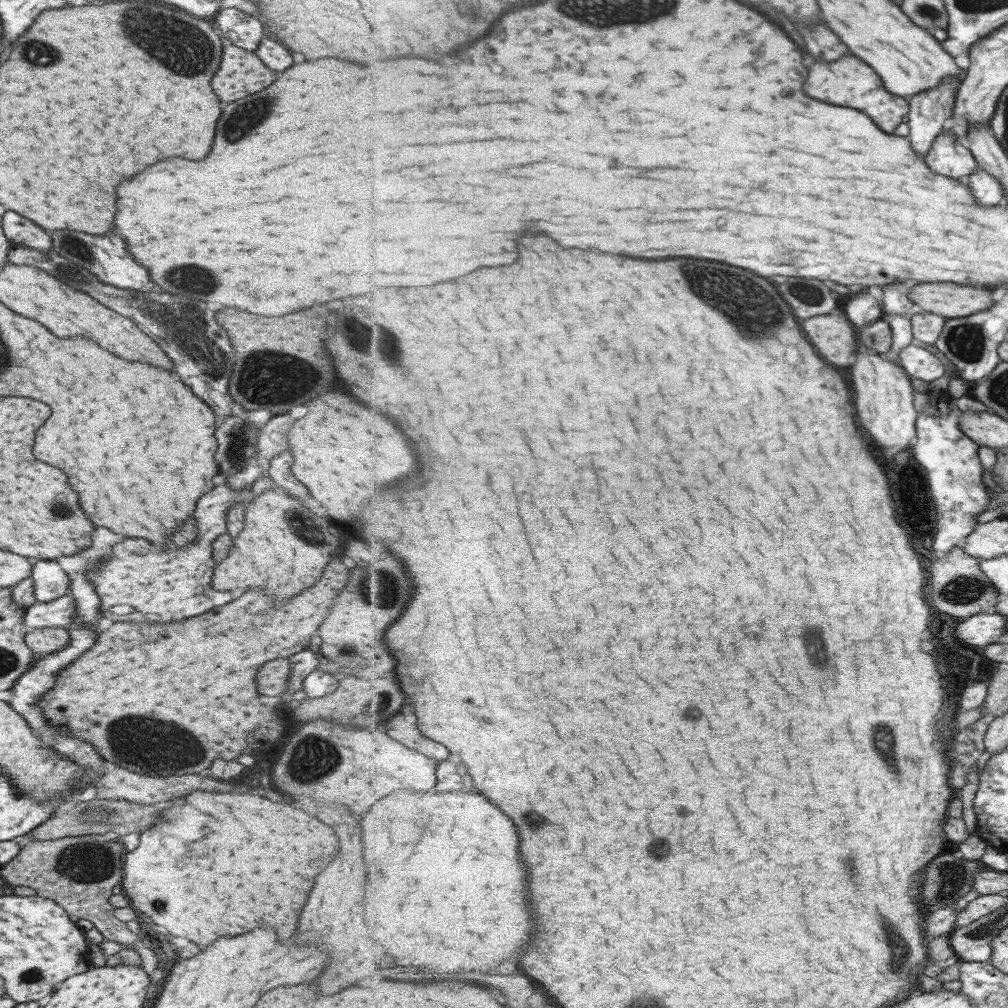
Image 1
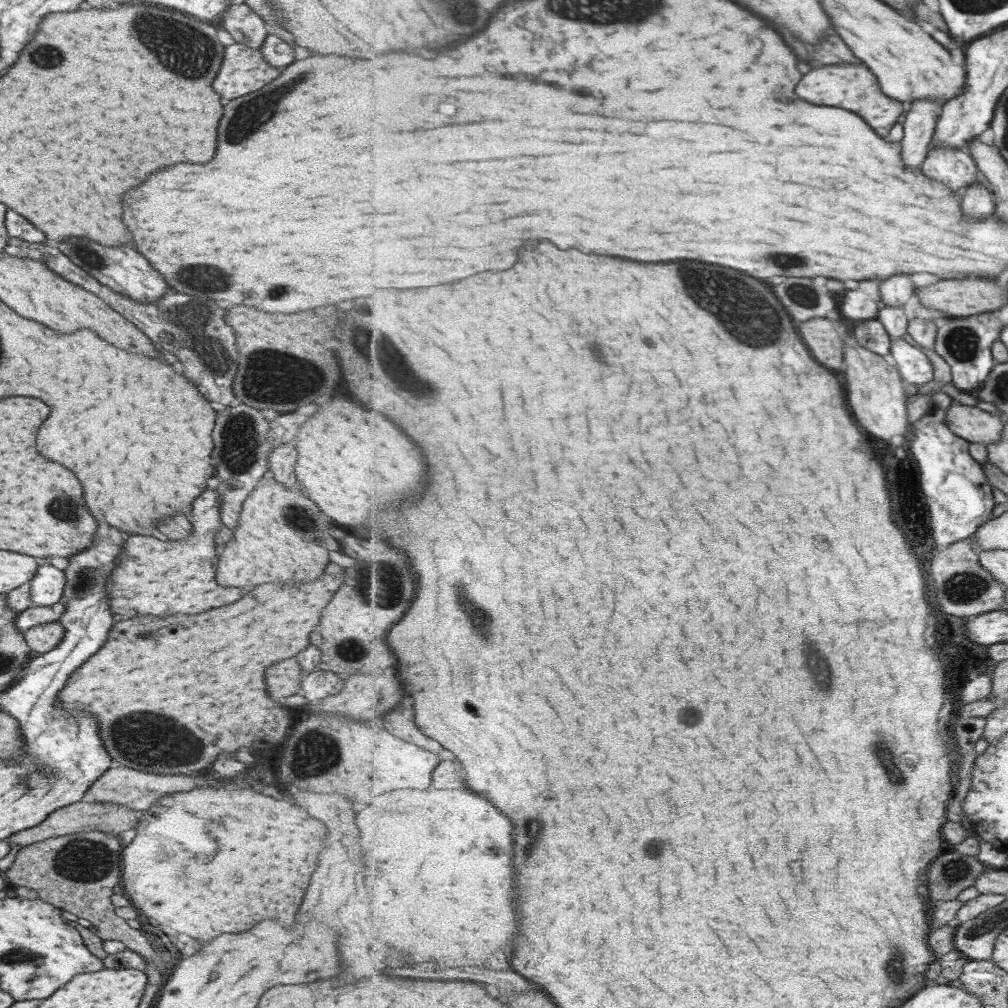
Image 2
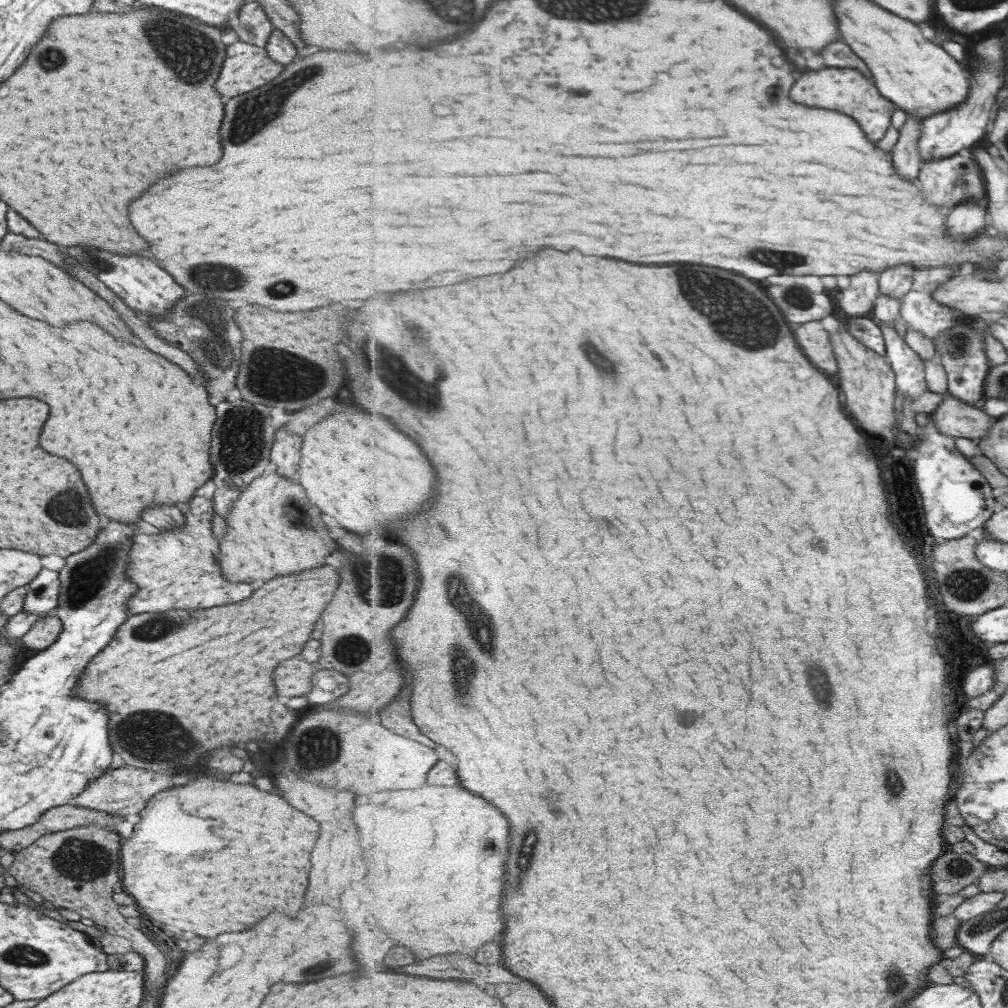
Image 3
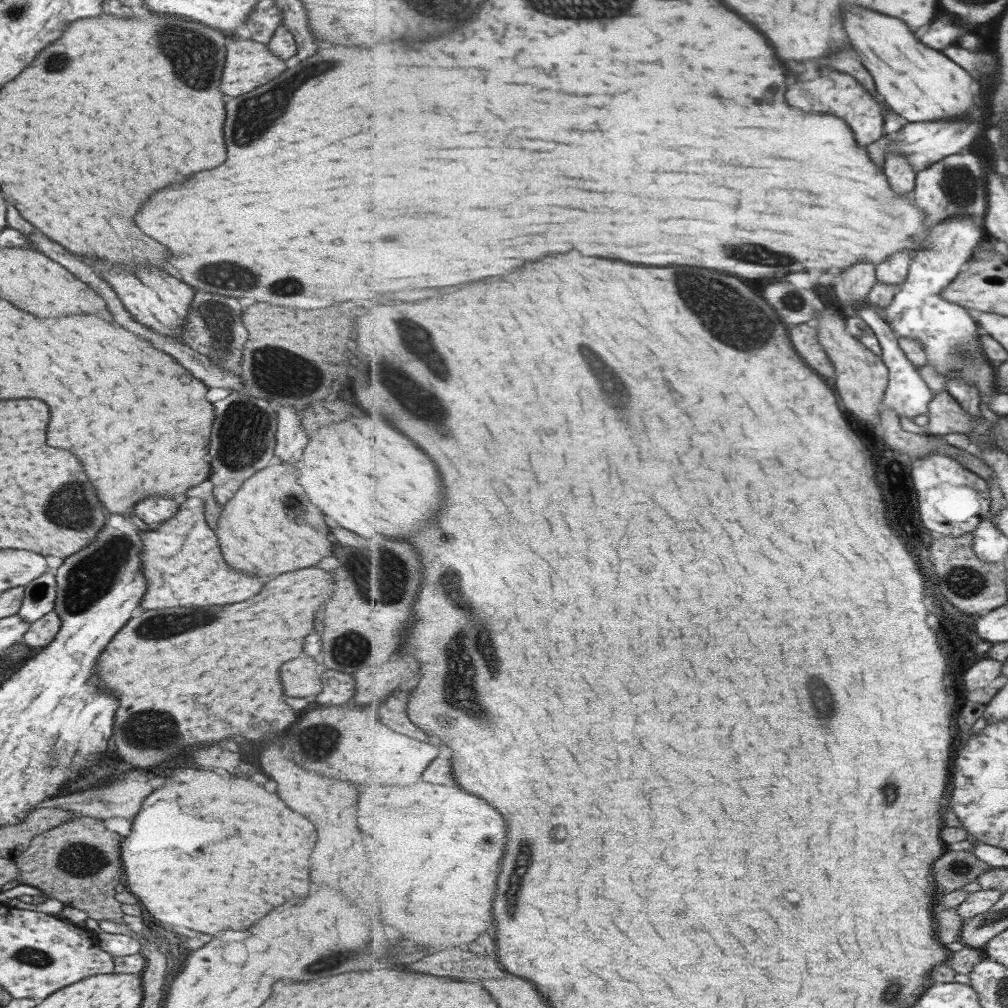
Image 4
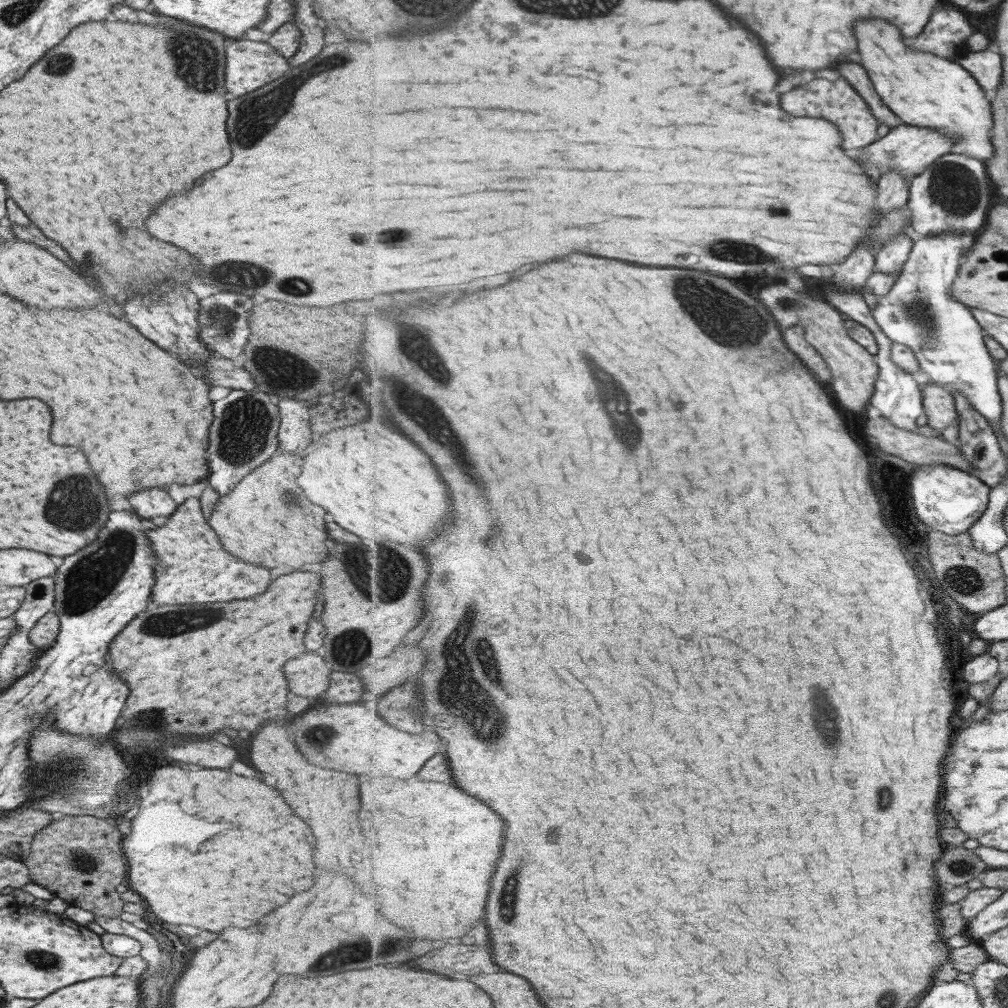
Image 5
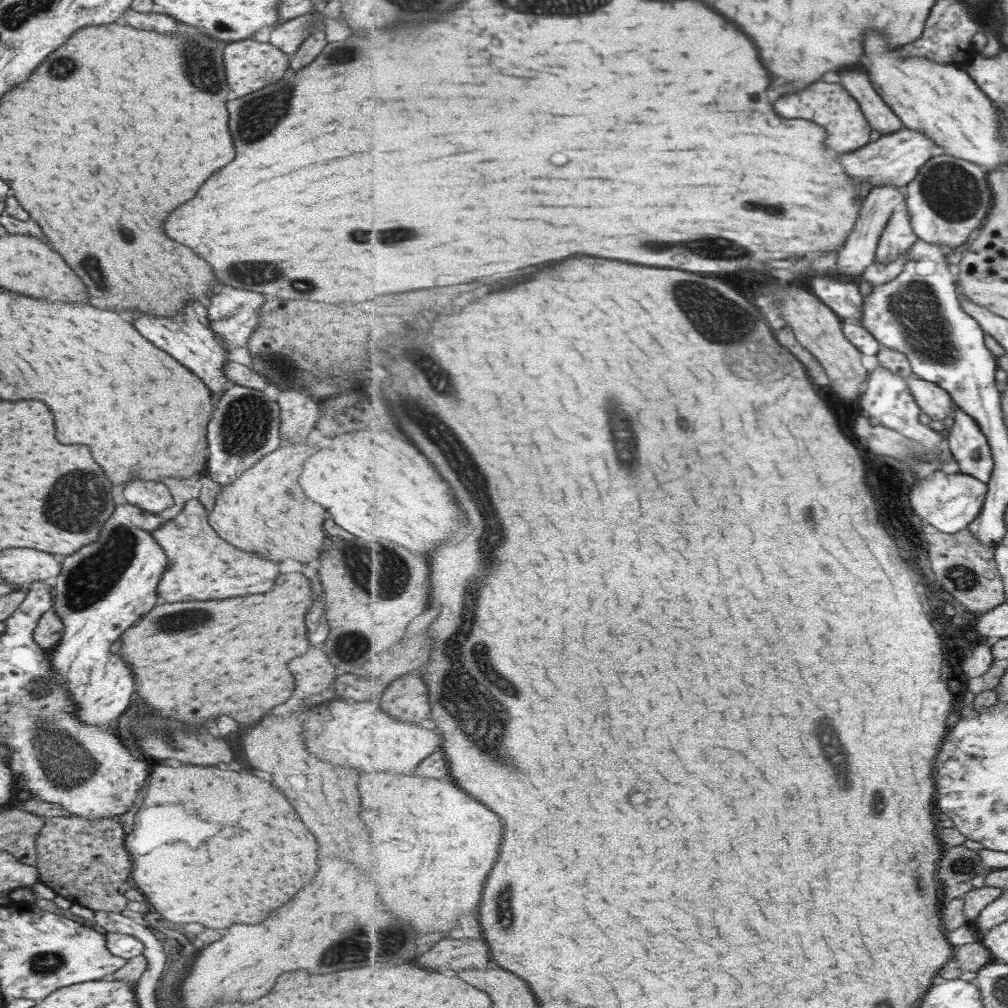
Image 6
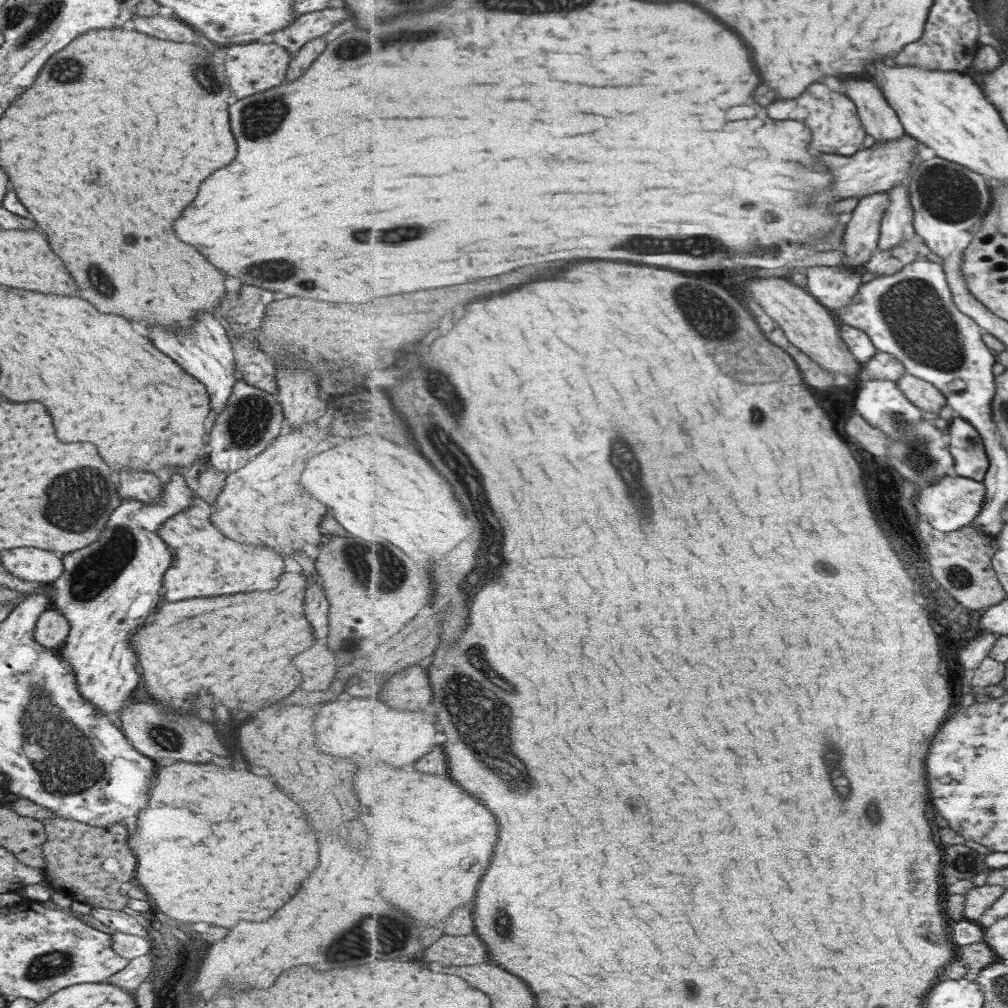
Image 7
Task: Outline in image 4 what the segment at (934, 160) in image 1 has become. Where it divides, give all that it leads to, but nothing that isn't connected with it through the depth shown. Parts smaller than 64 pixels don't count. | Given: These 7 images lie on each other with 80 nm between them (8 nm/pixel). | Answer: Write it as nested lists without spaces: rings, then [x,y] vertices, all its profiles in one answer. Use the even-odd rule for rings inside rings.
[[[967,152],[948,156],[919,172],[913,196],[917,196],[917,206],[928,214],[926,225],[935,226],[955,215],[971,215],[985,222],[983,219],[988,209],[987,170],[987,164]]]

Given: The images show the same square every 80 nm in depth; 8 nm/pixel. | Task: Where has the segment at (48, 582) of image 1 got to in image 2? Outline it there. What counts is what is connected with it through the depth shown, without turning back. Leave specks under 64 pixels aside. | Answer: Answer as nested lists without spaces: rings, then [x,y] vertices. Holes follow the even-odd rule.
[[[39,565],[29,581],[31,607],[46,607],[60,600],[65,586],[64,572],[51,565]]]

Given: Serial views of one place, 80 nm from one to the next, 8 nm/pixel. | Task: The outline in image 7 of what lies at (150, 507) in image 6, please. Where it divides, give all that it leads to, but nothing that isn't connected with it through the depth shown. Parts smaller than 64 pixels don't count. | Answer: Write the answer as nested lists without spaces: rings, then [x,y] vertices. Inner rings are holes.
[[[125,470],[119,474],[119,488],[118,495],[121,499],[132,498],[133,500],[138,500],[138,502],[158,502],[160,500],[162,484],[160,480],[157,480],[153,474],[143,474],[143,472],[135,472],[135,470]]]

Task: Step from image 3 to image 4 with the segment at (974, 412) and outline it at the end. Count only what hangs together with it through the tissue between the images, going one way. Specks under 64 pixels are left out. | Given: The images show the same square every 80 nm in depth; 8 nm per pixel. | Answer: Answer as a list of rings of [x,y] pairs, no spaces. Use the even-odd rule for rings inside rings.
[[[942,390],[933,396],[928,416],[928,434],[932,437],[943,437],[952,433],[969,435],[975,425],[973,416],[965,412],[961,403],[948,390]]]

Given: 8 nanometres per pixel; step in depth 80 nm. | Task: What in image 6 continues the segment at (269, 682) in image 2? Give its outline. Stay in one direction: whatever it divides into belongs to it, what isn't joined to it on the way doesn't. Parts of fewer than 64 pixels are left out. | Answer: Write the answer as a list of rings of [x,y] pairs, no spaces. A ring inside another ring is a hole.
[[[312,648],[303,655],[291,659],[289,672],[294,678],[293,696],[302,698],[306,706],[332,700],[334,694],[327,692],[327,687],[332,684],[338,671],[329,664],[324,652]]]

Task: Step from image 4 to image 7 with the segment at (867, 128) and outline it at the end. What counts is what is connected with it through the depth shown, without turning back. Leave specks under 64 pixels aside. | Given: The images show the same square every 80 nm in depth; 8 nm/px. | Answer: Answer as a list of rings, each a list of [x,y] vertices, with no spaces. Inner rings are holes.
[[[813,84],[805,96],[793,100],[779,100],[769,106],[769,114],[777,120],[801,120],[813,130],[813,146],[821,152],[852,155],[863,149],[868,132],[858,113],[856,102],[847,94],[831,90],[827,84]]]

